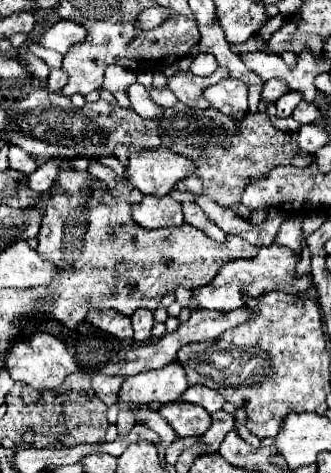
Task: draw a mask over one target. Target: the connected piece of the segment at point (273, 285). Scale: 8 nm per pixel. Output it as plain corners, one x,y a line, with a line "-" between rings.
279,245
261,247
257,257
253,257
253,259
229,261
221,267
221,271
215,275
215,279
209,285
199,287
191,293
189,309
193,309
193,305
199,305
201,309
229,313
233,309
245,307
247,299
257,299
259,295
269,293
269,291
283,291
283,293
305,291
311,285
311,277
295,275
297,261
299,261
299,253
293,253
287,247
279,247

